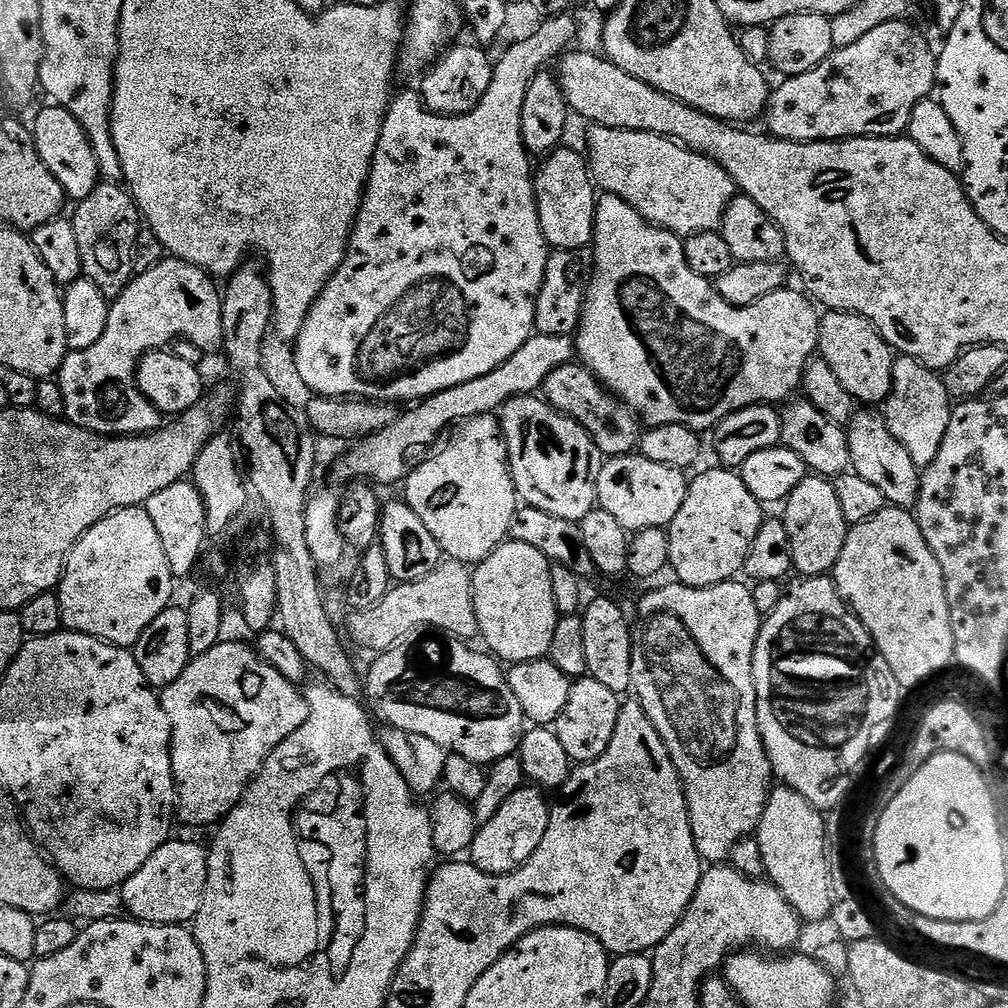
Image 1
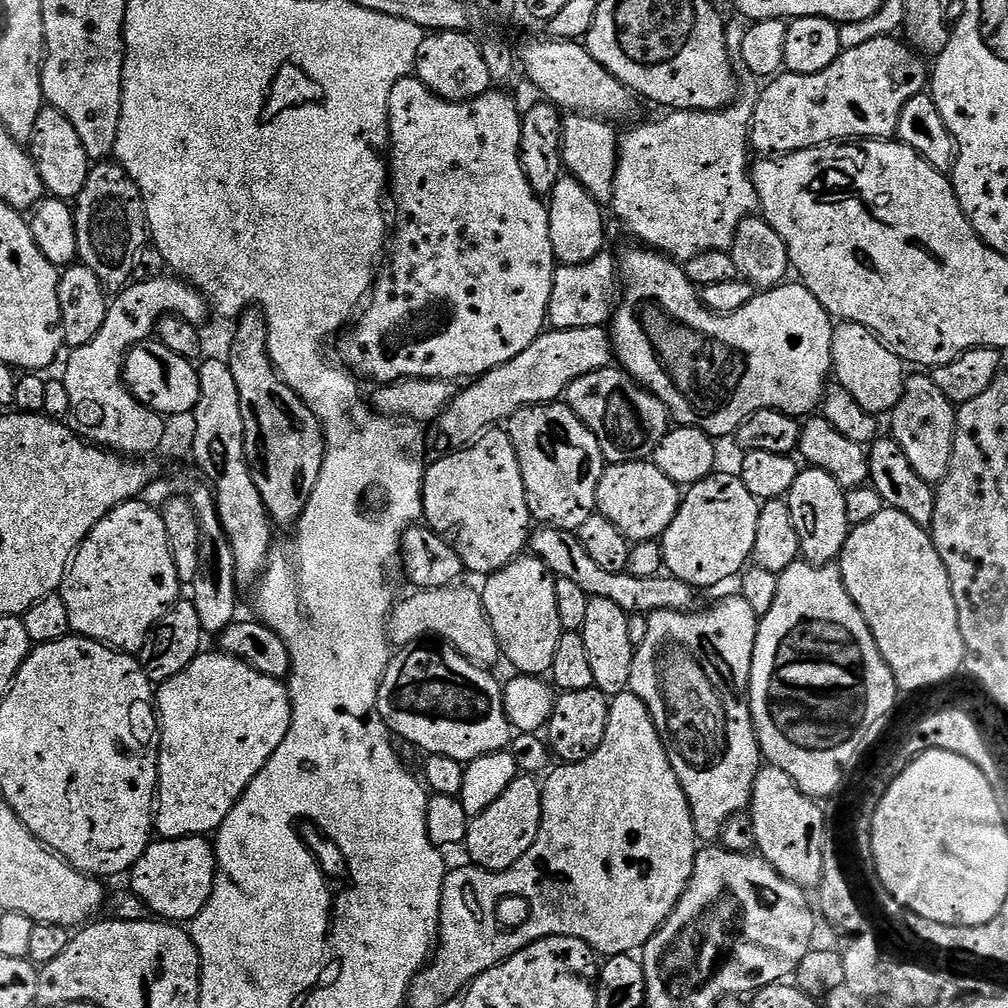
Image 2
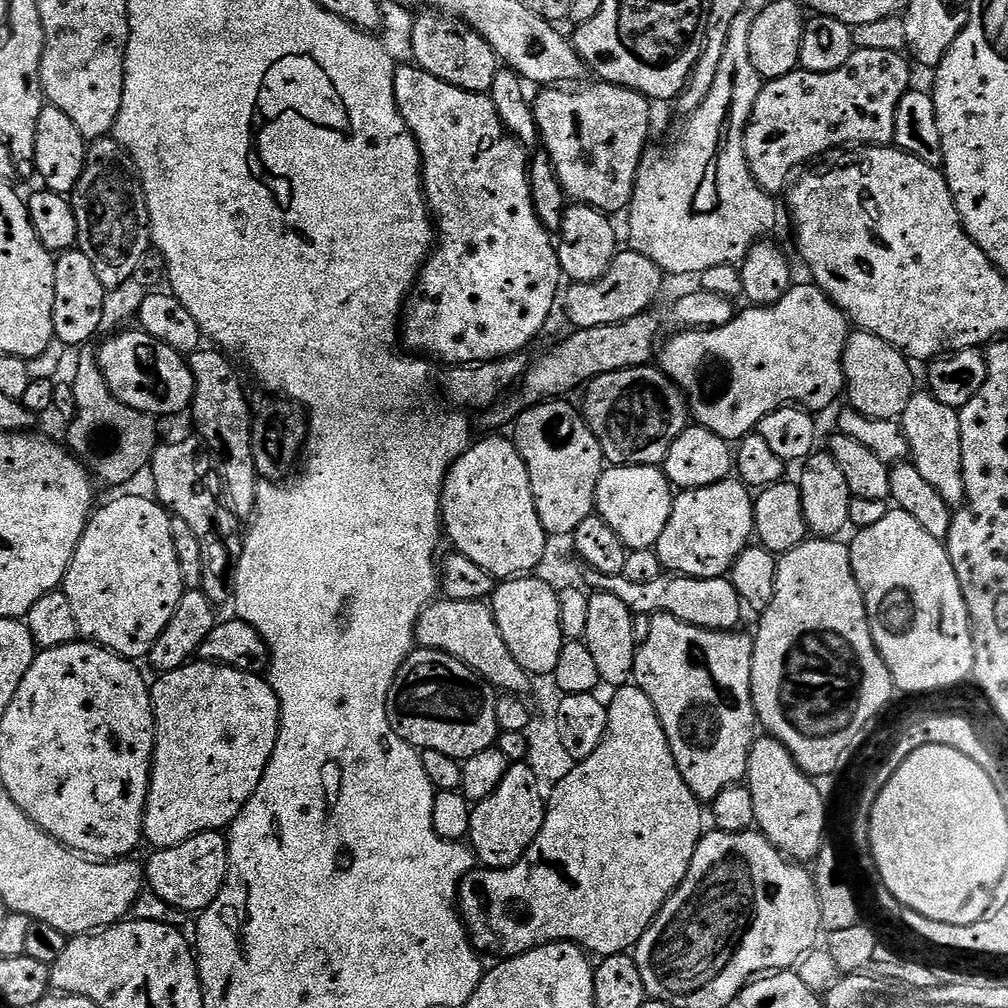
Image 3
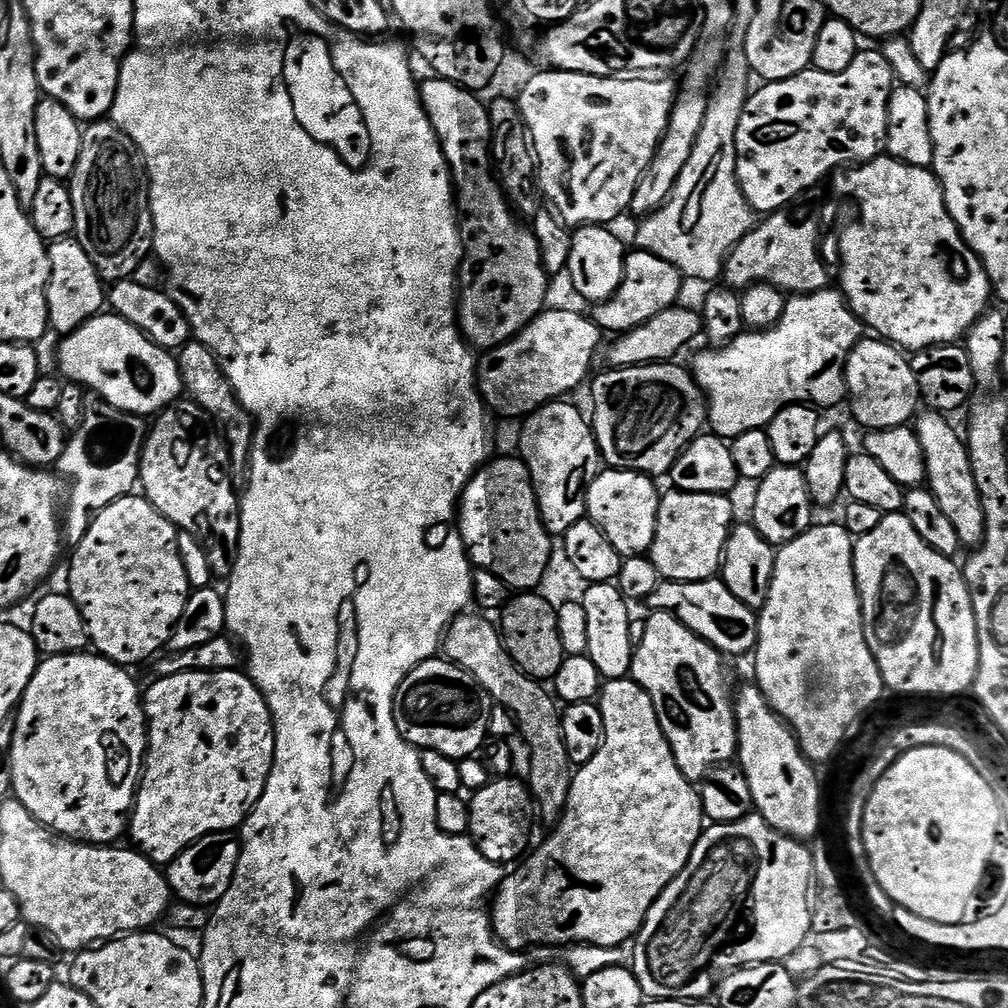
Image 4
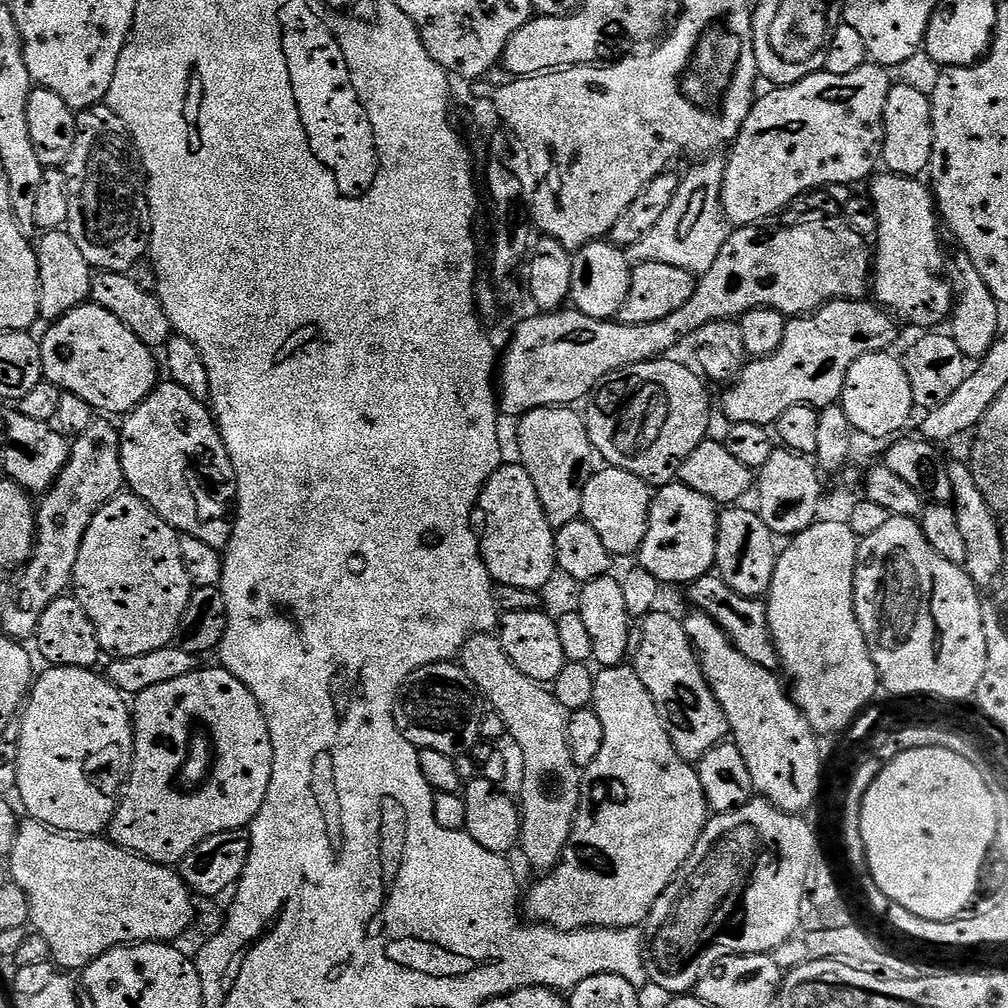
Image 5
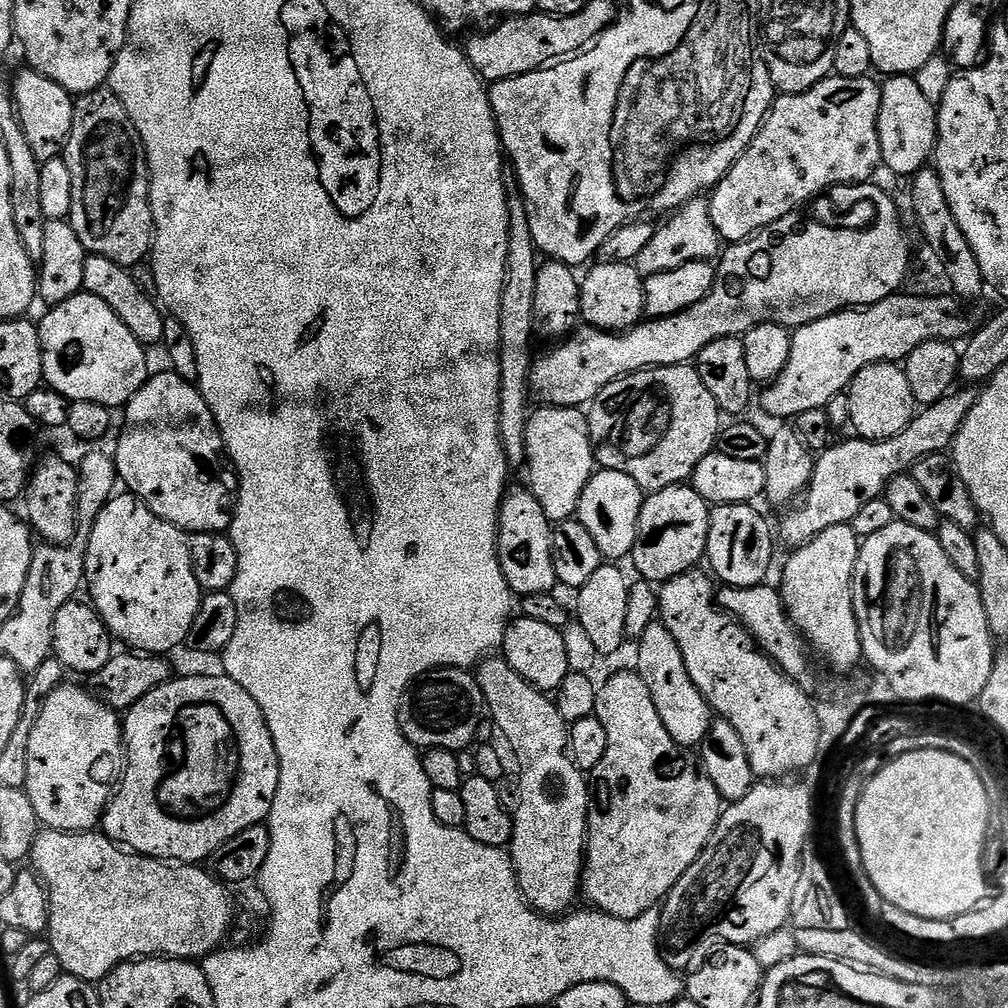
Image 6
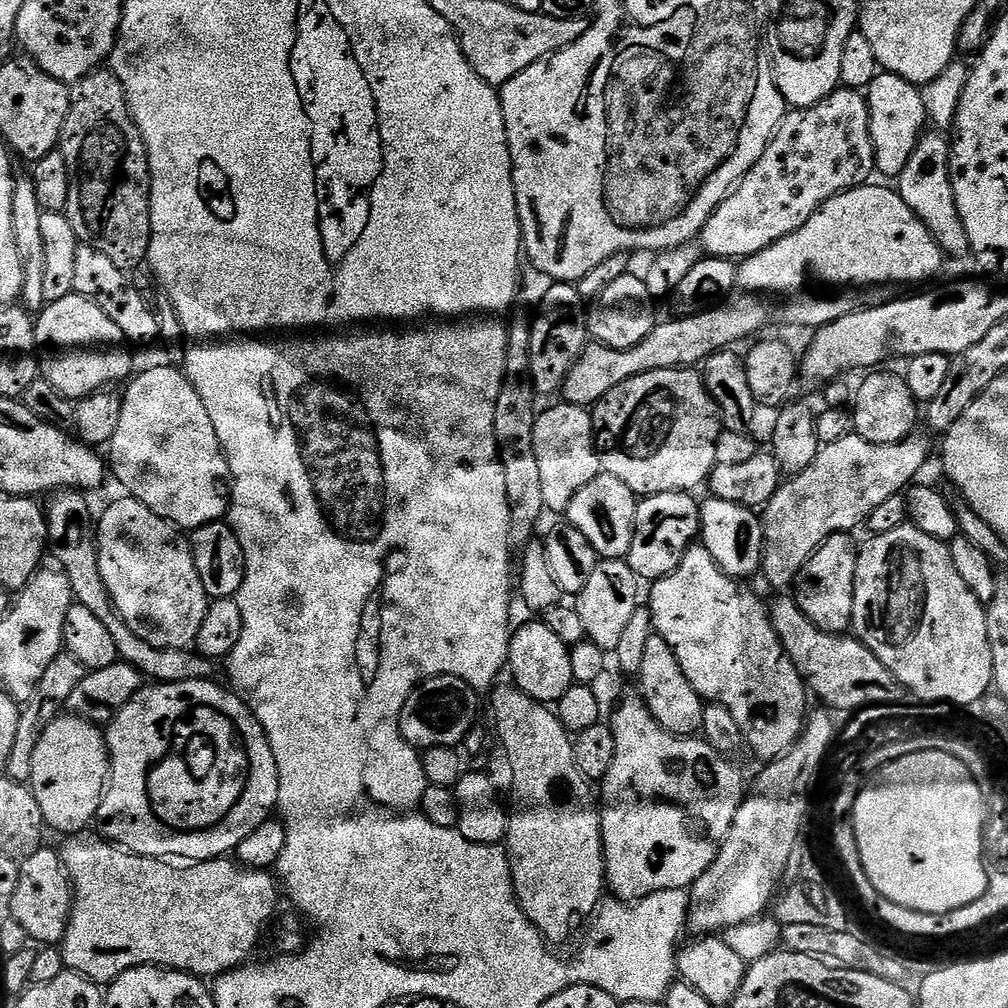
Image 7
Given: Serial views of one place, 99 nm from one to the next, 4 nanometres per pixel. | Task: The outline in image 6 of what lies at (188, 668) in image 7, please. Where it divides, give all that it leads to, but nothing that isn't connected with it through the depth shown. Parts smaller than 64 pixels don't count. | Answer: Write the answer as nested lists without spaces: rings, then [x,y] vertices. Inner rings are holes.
[[[48,456],[44,461],[42,460],[31,469],[28,482],[24,485],[22,501],[24,500],[25,513],[23,512],[23,515],[26,517],[28,527],[41,541],[67,546],[78,535],[76,502],[80,473],[75,463],[71,464],[60,456]]]

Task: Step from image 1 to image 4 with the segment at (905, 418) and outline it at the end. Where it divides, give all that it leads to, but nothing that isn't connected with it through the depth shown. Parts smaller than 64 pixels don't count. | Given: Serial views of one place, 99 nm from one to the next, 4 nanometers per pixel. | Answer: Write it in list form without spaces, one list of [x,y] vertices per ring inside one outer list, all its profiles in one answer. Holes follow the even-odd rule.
[[[931,410],[921,411],[914,420],[916,437],[918,442],[922,442],[922,454],[926,458],[926,487],[934,494],[946,518],[950,518],[961,545],[979,546],[984,543],[986,510],[982,510],[982,498],[978,494],[978,482],[974,482],[974,470],[970,466],[965,437],[961,433],[959,436],[955,426],[948,420],[951,419],[945,413]]]

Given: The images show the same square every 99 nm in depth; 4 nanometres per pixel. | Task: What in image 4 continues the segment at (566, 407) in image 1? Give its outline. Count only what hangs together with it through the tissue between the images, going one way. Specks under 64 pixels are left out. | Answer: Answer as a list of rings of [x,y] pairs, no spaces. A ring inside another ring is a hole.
[[[676,362],[635,364],[632,368],[614,368],[593,379],[592,412],[590,423],[596,435],[596,444],[605,465],[627,468],[653,478],[667,477],[684,447],[705,431],[708,402],[704,391],[696,384],[696,377],[687,367],[679,368]]]

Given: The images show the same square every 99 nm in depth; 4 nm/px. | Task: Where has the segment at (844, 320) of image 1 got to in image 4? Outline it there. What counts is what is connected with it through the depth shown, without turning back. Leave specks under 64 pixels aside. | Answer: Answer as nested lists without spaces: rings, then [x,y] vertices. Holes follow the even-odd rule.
[[[862,338],[853,346],[844,367],[844,383],[850,400],[852,396],[852,412],[864,430],[905,427],[922,404],[912,361],[888,341],[868,339]]]

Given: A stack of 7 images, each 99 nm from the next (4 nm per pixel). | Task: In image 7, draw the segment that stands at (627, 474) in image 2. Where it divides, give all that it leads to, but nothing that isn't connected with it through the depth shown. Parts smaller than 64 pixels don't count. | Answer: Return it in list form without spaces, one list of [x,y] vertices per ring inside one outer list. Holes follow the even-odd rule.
[[[601,474],[596,476],[570,502],[566,513],[567,523],[573,524],[582,534],[586,534],[586,542],[594,546],[597,557],[606,560],[622,560],[627,557],[636,525],[636,493],[626,486],[626,482],[618,482],[618,478]]]

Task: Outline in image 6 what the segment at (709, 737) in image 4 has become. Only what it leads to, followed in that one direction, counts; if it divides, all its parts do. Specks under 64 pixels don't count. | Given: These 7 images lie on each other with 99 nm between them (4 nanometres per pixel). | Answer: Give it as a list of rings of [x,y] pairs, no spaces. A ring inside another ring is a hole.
[[[654,622],[646,626],[646,630],[638,637],[640,649],[636,652],[635,671],[646,682],[652,695],[654,706],[675,744],[685,750],[699,746],[710,730],[714,713],[704,700],[704,696],[694,686],[690,674],[686,670],[686,662],[682,662],[682,650],[678,650],[678,642],[674,642],[674,634],[666,630],[666,626]]]

